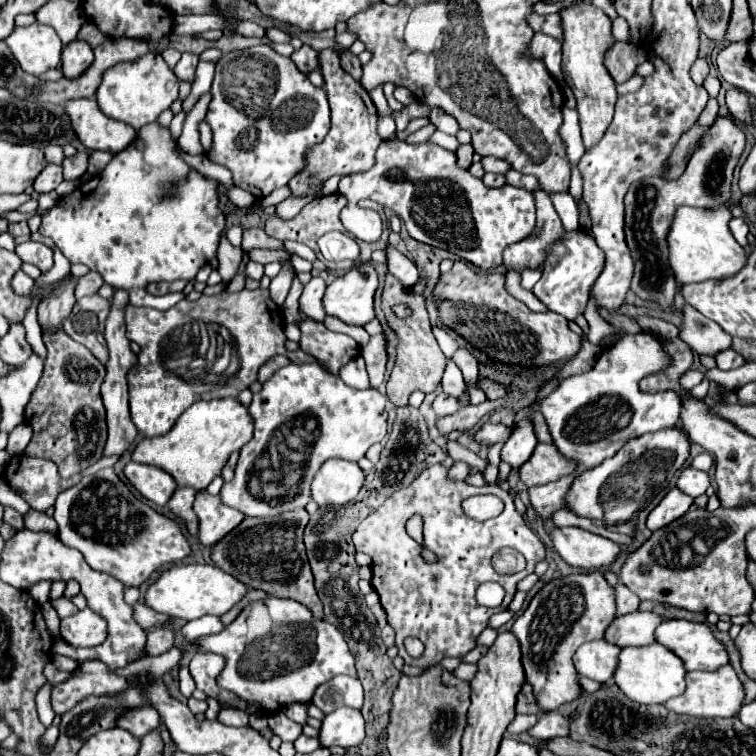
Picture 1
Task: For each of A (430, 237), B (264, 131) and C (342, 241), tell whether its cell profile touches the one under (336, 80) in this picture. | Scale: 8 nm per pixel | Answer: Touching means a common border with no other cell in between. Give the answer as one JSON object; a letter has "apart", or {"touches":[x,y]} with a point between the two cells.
{"A":{"touches":[369,168]},"B":{"touches":[321,140]},"C":"apart"}

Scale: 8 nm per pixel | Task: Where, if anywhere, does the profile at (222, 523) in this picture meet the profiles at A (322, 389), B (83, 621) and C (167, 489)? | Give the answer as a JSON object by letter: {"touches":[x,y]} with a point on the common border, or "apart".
{"A":{"touches":[231,506]},"B":"apart","C":"apart"}

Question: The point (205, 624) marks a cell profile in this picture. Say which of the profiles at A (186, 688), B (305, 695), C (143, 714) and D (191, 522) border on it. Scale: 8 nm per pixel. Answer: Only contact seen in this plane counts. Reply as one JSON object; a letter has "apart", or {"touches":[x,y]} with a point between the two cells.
{"A":"apart","B":{"touches":[211,634]},"C":"apart","D":"apart"}

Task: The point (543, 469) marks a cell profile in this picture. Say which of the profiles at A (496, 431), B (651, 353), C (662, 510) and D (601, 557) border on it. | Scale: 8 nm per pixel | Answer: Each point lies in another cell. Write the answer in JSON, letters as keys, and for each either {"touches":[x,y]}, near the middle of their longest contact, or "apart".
{"A":"apart","B":{"touches":[565,459]},"C":"apart","D":"apart"}

